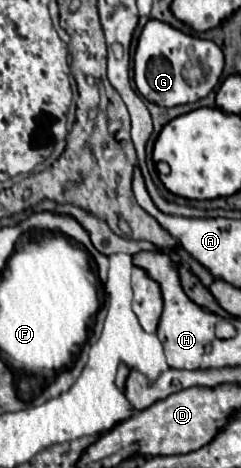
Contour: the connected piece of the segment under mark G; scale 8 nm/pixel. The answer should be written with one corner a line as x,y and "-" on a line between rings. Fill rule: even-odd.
151,19
141,31
135,49
135,85
137,91
151,103
161,107
175,107
185,103
195,103
209,95
223,75
223,51
207,39
189,37
161,21
-
191,49
191,65
189,65

